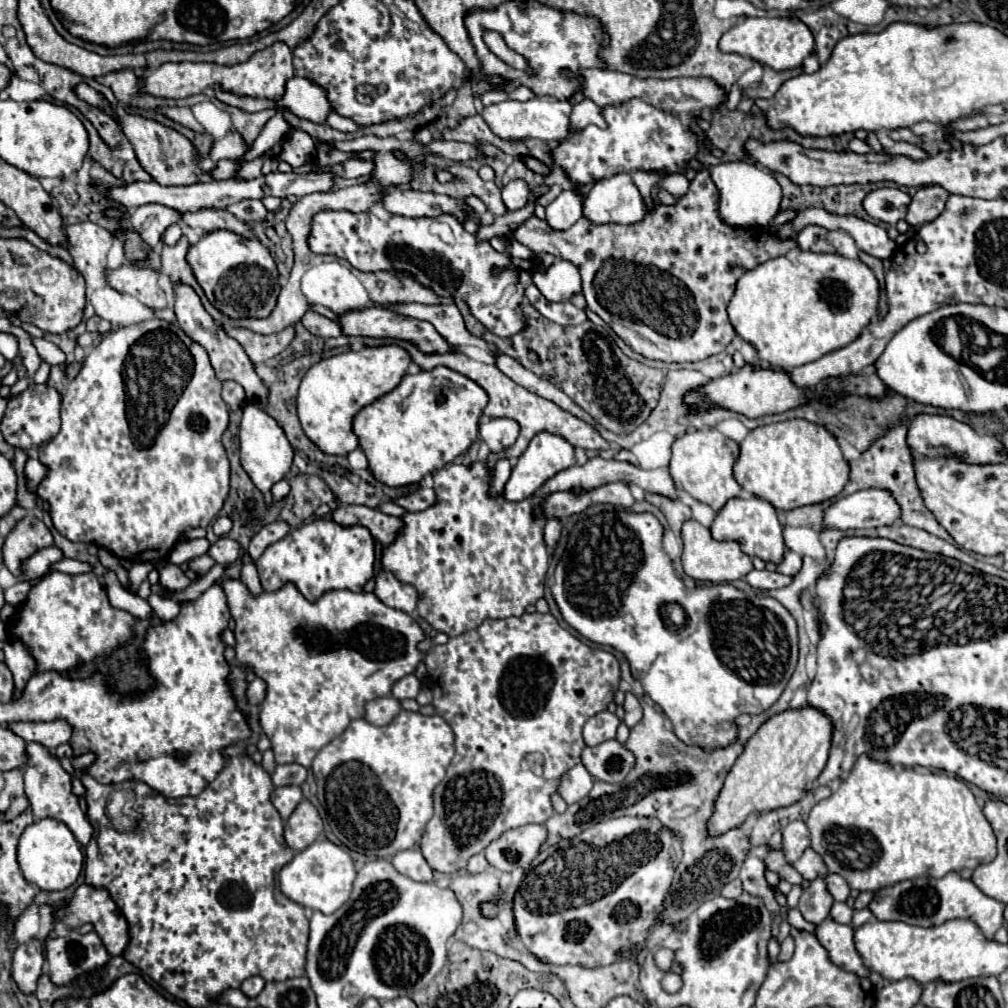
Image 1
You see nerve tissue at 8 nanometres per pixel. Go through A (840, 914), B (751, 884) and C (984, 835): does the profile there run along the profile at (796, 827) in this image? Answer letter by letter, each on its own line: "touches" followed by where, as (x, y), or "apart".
A: apart
B: apart
C: touches (808, 834)

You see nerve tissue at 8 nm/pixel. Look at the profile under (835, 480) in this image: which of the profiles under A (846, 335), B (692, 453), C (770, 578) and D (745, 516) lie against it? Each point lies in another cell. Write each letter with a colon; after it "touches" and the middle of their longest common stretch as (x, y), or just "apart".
A: apart
B: touches (732, 470)
C: apart
D: touches (764, 500)

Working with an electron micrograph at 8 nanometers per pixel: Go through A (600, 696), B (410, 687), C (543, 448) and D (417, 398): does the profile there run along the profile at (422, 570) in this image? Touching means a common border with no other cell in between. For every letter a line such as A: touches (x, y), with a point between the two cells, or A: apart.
A: touches (485, 620)
B: apart
C: touches (537, 488)
D: touches (440, 467)

